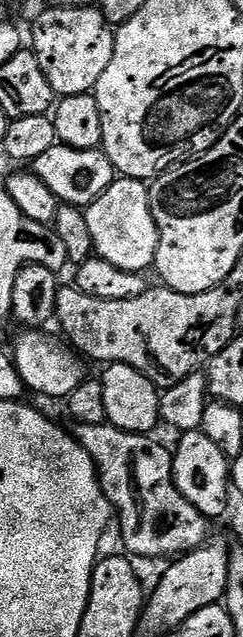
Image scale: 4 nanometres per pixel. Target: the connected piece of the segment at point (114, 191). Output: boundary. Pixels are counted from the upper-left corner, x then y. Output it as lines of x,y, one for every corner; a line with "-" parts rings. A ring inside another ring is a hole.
116,178
114,183
97,197
87,208
89,233
93,237
94,254
117,265
117,269
142,271
154,268
155,254
159,244
159,230
151,212
151,192
141,179

